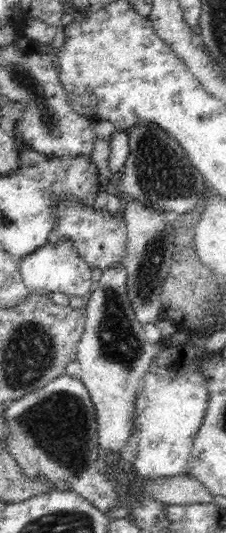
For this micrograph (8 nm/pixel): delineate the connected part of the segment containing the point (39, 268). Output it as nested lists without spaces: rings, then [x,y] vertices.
[[[62,239],[56,245],[47,242],[19,261],[22,280],[31,293],[63,293],[65,296],[88,297],[94,288],[89,265],[78,255],[69,239]]]

